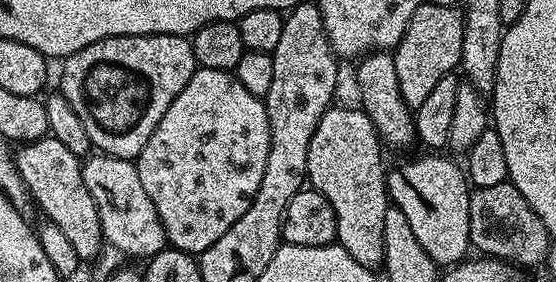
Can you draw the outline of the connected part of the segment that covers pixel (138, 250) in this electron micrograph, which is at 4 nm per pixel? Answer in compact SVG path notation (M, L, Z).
M97 152L84 159L81 171L83 184L87 184L91 200L95 200L101 236L106 243L119 248L119 252L130 259L148 260L166 249L165 225L159 212L155 212L155 204L151 204L151 196L147 196L136 165L130 159Z

